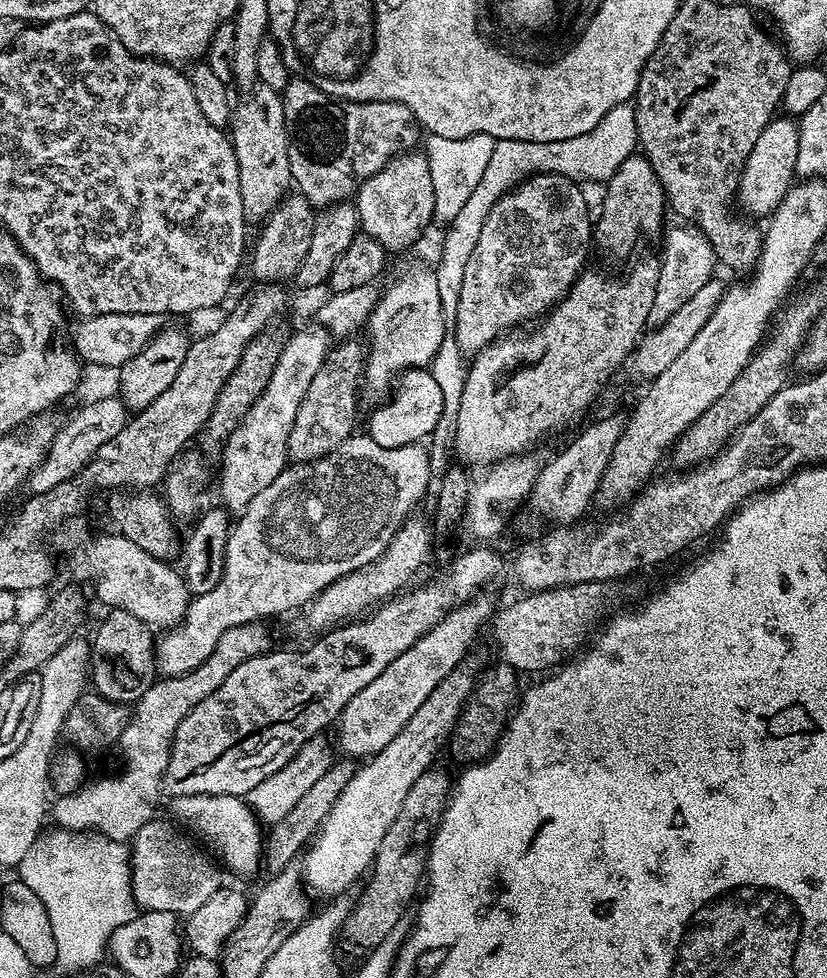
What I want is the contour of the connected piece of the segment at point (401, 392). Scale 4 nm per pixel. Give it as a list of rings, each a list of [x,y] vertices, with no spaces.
[[[407,368],[400,373],[391,395],[379,406],[373,407],[376,409],[368,420],[367,435],[383,448],[427,441],[442,415],[442,404],[441,387],[434,382],[434,374],[428,368]]]

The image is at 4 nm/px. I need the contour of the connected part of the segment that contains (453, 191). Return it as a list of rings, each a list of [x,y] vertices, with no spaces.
[[[474,134],[466,138],[442,138],[429,135],[423,141],[422,151],[430,162],[430,182],[434,182],[433,221],[446,226],[462,210],[470,194],[482,179],[482,173],[490,163],[490,157],[497,140],[490,134]]]

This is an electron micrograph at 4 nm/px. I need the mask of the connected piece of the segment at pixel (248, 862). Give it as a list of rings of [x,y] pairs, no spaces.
[[[196,794],[177,796],[171,803],[172,812],[176,815],[175,823],[187,829],[193,837],[201,836],[224,859],[225,869],[228,867],[240,876],[252,876],[256,871],[261,871],[262,857],[266,852],[266,836],[256,813],[241,797]]]

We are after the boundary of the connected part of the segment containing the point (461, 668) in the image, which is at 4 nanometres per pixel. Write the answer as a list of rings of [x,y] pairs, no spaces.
[[[465,662],[450,670],[450,674],[446,674],[446,678],[434,686],[434,694],[430,694],[430,698],[418,706],[414,718],[406,722],[398,738],[394,738],[390,746],[383,748],[367,762],[361,763],[350,782],[346,782],[346,790],[338,794],[338,802],[334,802],[326,814],[302,856],[302,880],[313,897],[343,897],[344,891],[371,869],[378,846],[382,846],[382,837],[386,835],[386,830],[390,830],[394,818],[398,818],[398,809],[402,807],[410,786],[422,778],[425,770],[433,767],[435,760],[432,759],[440,746],[443,747],[449,741],[464,704],[476,687],[478,673],[470,664]]]

